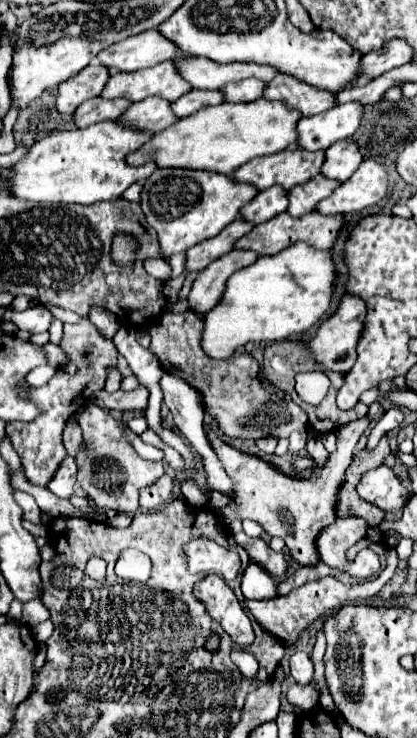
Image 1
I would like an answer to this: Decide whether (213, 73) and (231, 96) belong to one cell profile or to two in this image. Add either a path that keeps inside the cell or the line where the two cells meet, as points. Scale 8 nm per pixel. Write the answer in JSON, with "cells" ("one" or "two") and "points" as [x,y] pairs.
{"cells":"two","points":[[221,89],[226,84],[240,83],[240,80],[245,80],[253,77],[263,80],[265,83]]}

